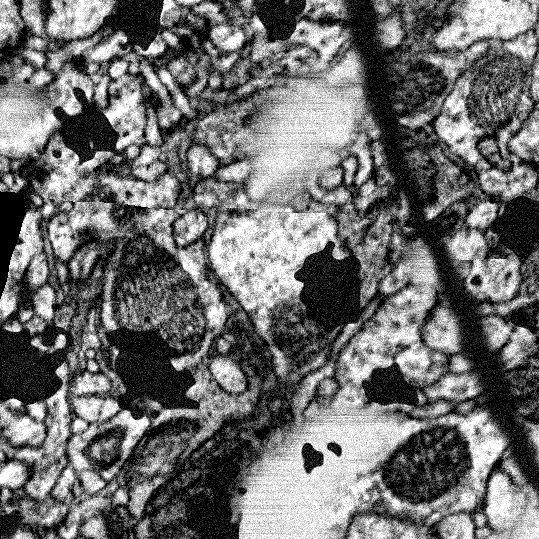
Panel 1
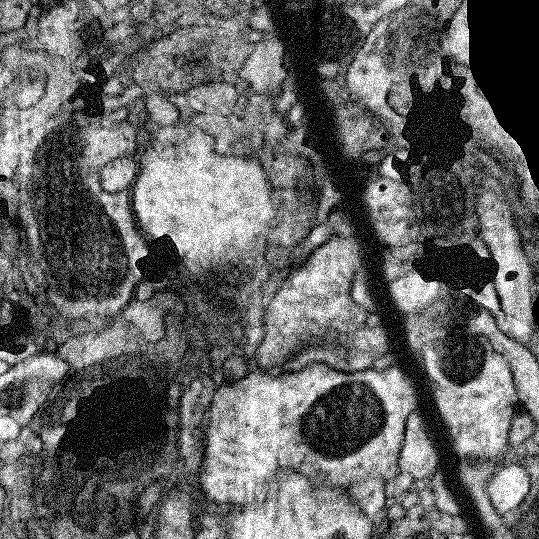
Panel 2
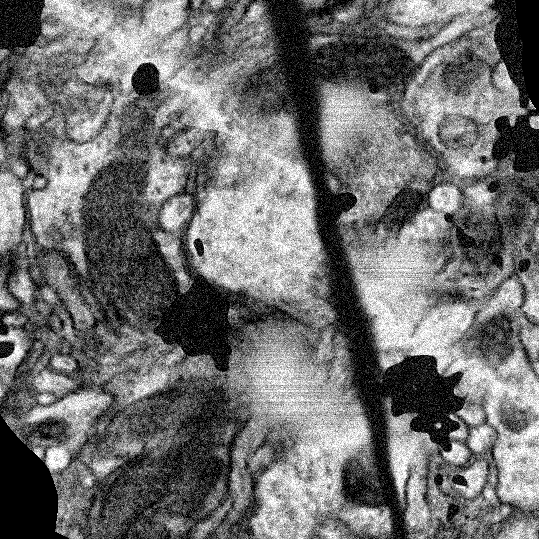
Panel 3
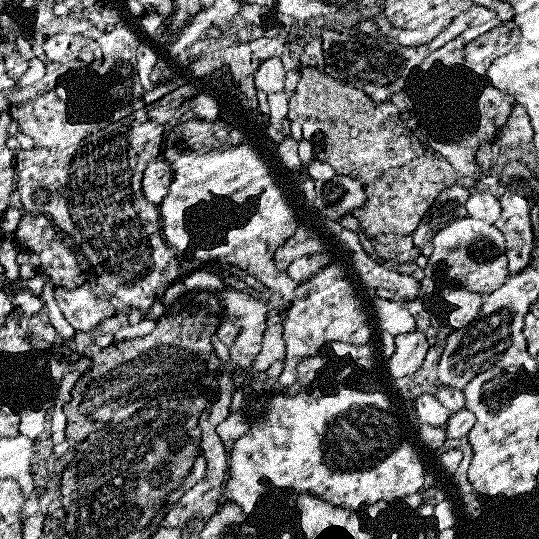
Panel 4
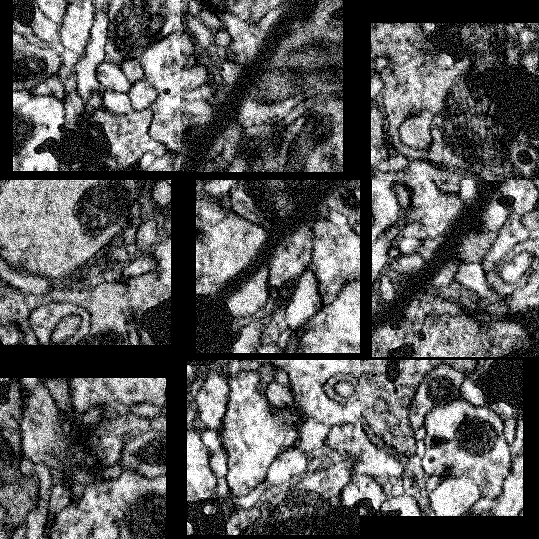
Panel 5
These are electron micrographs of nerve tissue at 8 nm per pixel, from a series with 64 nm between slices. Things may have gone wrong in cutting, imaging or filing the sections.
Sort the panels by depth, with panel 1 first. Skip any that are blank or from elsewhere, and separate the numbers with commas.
1, 2, 3, 4, 5

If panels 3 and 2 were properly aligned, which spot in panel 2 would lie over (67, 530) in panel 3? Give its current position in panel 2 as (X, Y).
(17, 500)

